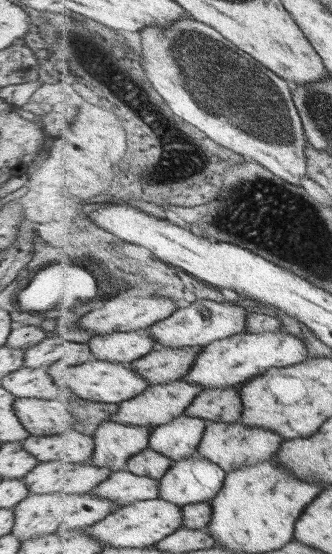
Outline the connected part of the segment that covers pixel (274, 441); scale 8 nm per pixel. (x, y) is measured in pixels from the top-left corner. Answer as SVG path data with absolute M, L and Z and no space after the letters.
M241 421L235 423L209 422L203 435L198 452L223 467L227 473L239 467L251 465L251 462L263 462L273 458L273 454L281 448L283 436L273 430L263 430L247 425Z

